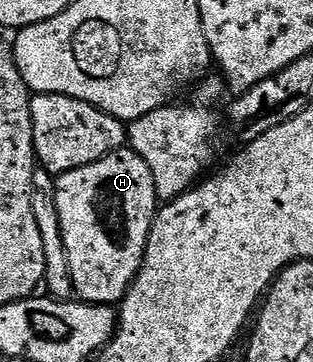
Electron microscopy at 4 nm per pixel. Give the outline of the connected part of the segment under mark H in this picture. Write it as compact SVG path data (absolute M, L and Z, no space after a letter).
M123 147L104 155L104 159L96 163L57 174L54 192L56 215L60 217L60 235L64 239L75 294L91 305L117 306L138 276L146 257L146 240L160 208L156 183L152 179L152 171L148 171L148 163L144 163L133 149Z

